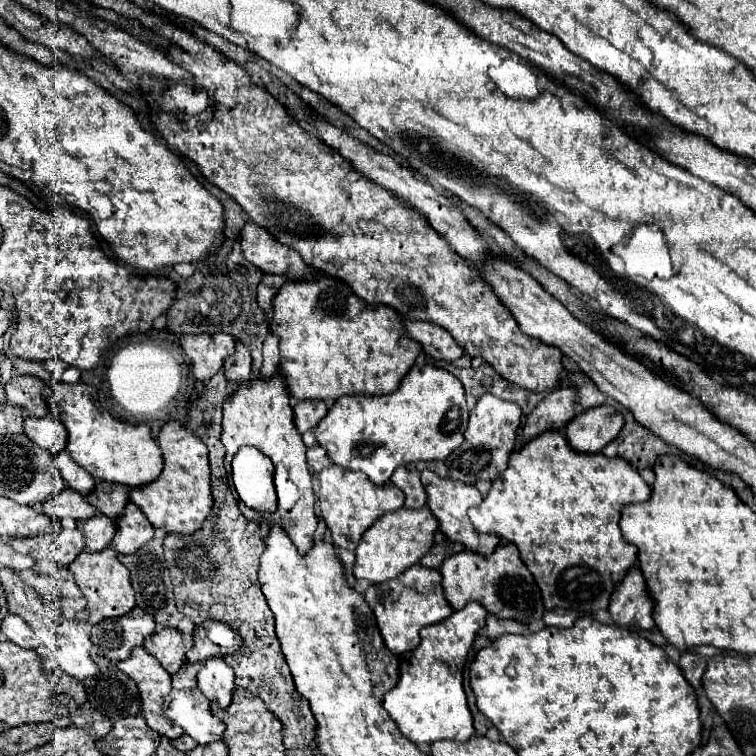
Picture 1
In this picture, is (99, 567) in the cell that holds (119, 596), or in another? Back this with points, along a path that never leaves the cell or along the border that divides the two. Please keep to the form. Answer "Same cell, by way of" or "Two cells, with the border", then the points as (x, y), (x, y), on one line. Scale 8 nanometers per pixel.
Same cell, by way of (105, 586)

